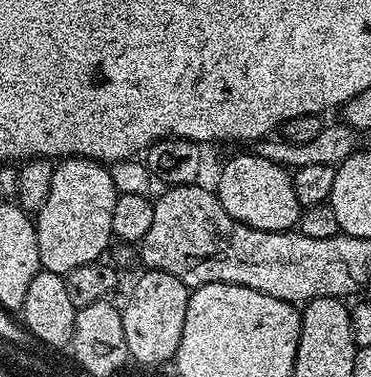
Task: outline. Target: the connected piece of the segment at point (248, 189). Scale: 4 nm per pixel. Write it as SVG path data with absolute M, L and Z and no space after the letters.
M248 153L235 155L219 175L217 194L225 213L253 229L290 231L298 224L301 210L297 193L293 193L292 172L265 157Z

